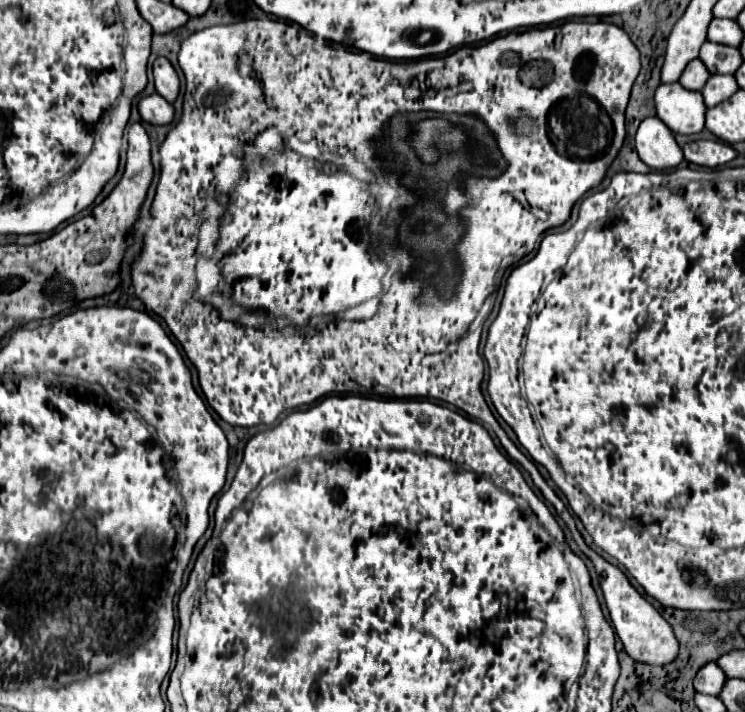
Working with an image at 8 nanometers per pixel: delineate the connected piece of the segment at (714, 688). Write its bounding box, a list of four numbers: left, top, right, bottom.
[694,663,726,695]

